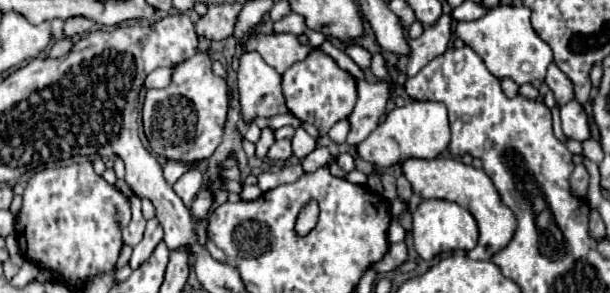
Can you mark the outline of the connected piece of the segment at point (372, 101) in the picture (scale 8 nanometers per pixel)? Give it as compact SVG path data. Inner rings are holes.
M357 79L357 103L353 113L349 115L351 131L347 135L349 145L359 145L365 141L371 131L379 125L381 115L385 113L391 85L387 81L367 83L365 79Z

